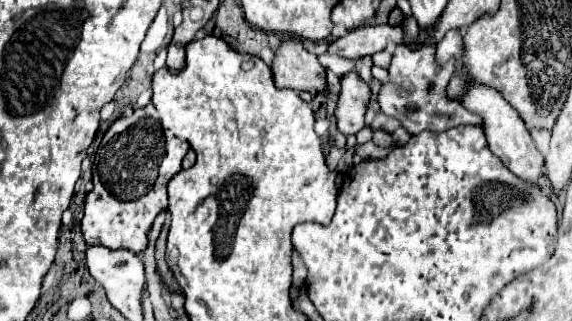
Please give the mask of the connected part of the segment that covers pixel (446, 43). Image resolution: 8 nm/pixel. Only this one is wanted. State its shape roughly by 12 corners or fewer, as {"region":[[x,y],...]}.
{"region":[[449,31],[437,45],[437,61],[451,57],[461,71],[463,39],[459,31]]}

